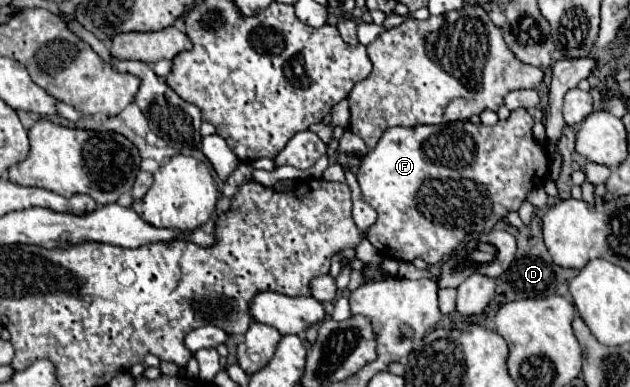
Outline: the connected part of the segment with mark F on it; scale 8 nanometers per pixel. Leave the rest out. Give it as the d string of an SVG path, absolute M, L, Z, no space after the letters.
M519 108L519 110L513 110L505 122L501 120L495 126L485 126L485 124L475 126L471 122L449 122L449 124L439 124L439 126L413 126L413 128L399 128L397 126L397 128L385 130L379 144L363 158L363 162L359 164L359 168L355 172L363 202L371 204L375 208L375 212L379 214L377 222L367 232L367 240L379 250L381 256L389 256L389 258L395 256L395 260L401 260L401 262L411 262L415 258L423 258L427 264L437 264L437 262L441 262L443 256L451 254L469 232L489 232L509 210L519 210L527 192L535 186L535 176L547 176L549 160L547 160L547 154L543 152L541 144L533 138L531 128L533 128L531 114L525 108Z

